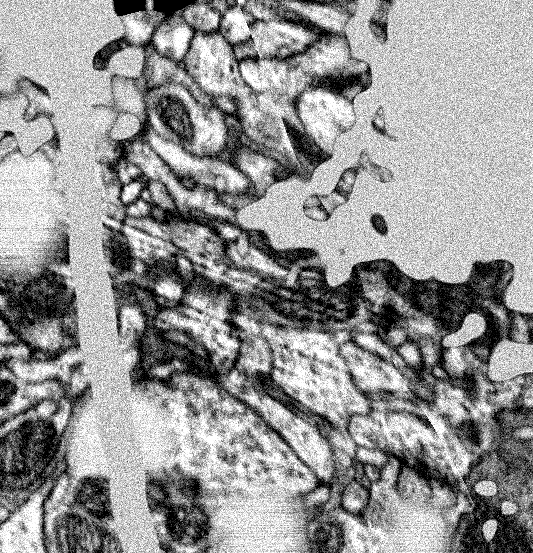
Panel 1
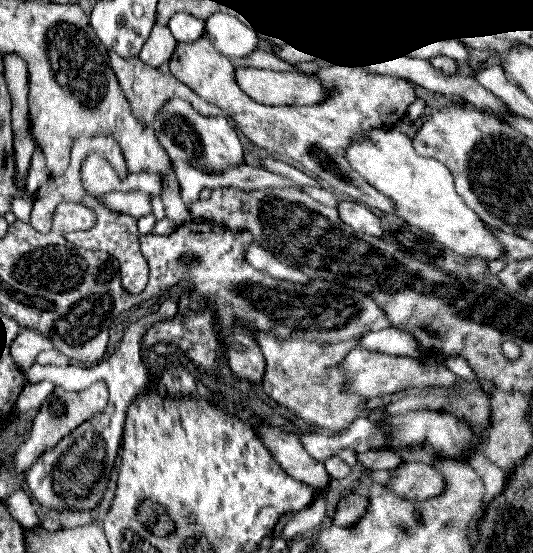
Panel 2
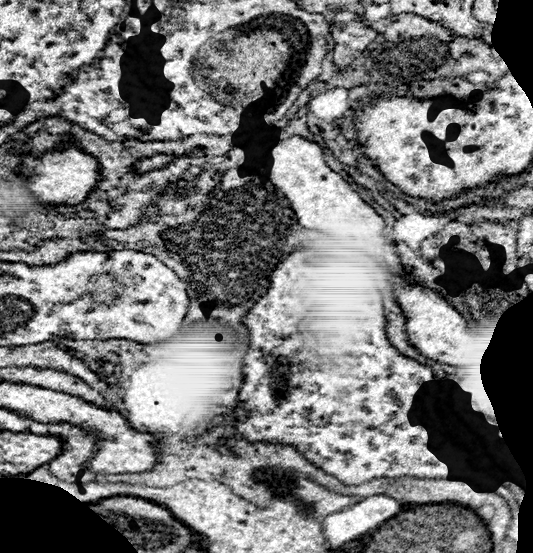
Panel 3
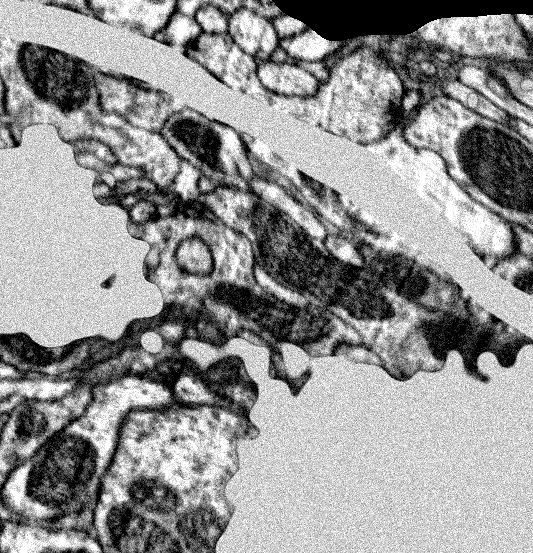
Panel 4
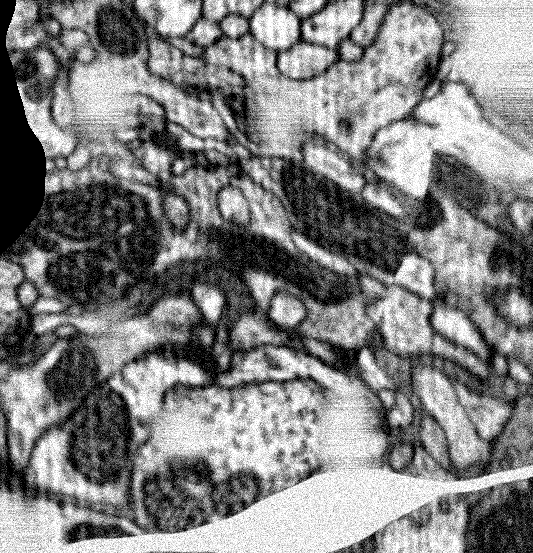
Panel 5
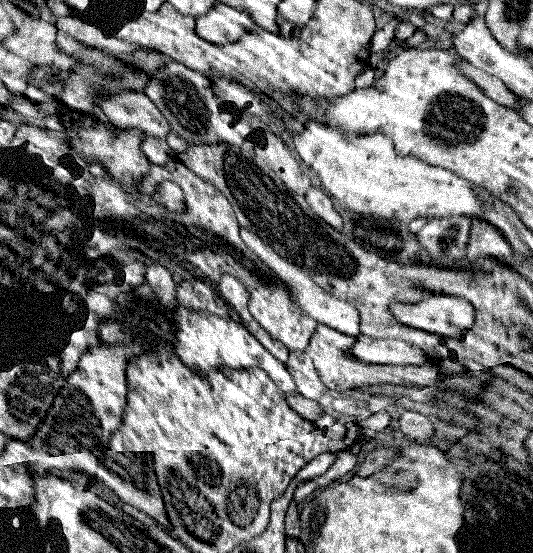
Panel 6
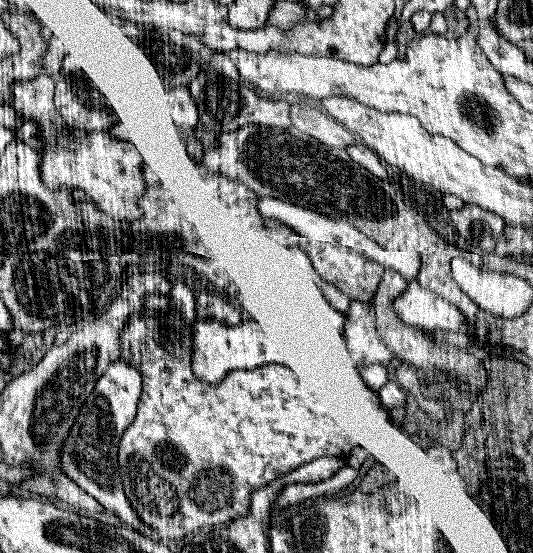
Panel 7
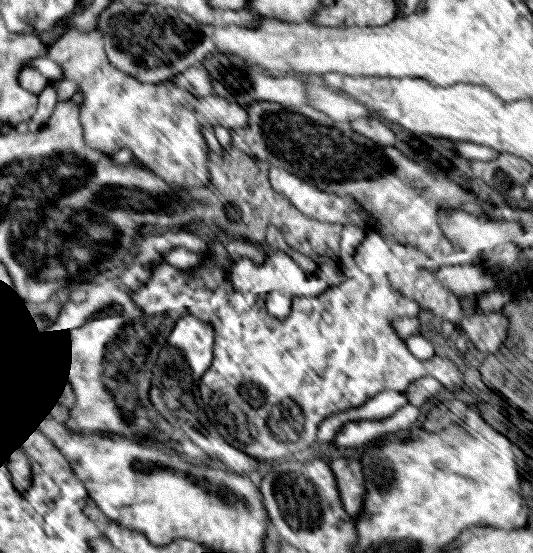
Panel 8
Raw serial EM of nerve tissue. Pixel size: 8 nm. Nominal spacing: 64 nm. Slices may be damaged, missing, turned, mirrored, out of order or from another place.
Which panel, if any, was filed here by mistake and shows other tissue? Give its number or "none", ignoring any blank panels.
3

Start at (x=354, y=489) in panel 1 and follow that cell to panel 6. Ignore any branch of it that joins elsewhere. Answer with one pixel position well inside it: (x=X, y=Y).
(x=375, y=461)

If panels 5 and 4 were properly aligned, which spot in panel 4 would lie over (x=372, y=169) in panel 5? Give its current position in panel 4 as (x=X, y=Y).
(x=337, y=226)

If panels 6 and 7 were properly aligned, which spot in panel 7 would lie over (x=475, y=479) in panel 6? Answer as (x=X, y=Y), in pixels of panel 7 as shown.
(x=484, y=481)

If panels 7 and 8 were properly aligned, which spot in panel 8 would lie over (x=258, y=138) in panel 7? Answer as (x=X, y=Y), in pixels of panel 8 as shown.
(x=267, y=112)

